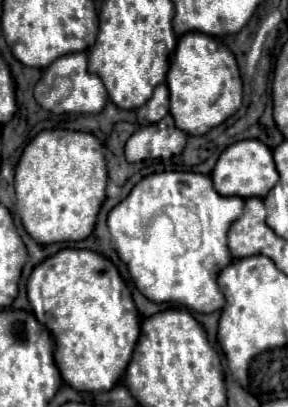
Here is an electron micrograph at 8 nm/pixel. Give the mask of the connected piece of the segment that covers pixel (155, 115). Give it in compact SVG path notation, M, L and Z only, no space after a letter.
M159 84L151 96L151 100L147 100L147 104L143 104L137 110L137 120L141 126L149 126L159 122L165 114L169 112L169 100L167 100L167 84Z

